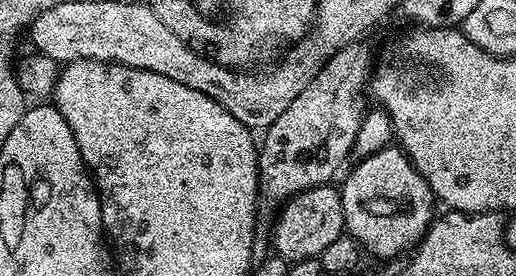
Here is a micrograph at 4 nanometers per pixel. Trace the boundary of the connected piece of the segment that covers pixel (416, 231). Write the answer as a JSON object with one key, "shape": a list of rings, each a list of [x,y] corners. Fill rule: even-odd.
{"shape":[[[391,144],[382,151],[366,156],[351,169],[343,175],[344,186],[339,187],[345,231],[367,253],[369,250],[380,258],[407,255],[419,246],[421,238],[434,221],[434,195],[428,181],[417,172],[408,155],[399,145]]]}

